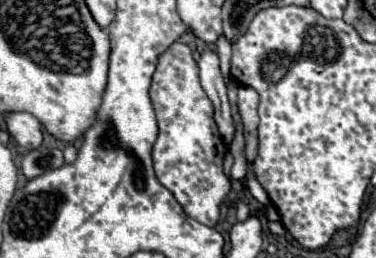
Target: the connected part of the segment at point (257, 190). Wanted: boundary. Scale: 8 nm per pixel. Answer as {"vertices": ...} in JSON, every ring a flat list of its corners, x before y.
{"vertices":[[249,164,249,170,247,170,247,186,249,186,251,196,253,196,259,204,263,204,263,206,267,206,267,204,269,204,269,196,267,196,267,192,265,192,265,190,263,190,263,186,259,184,259,180,255,178,253,164]]}

